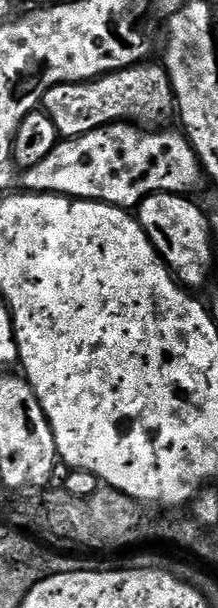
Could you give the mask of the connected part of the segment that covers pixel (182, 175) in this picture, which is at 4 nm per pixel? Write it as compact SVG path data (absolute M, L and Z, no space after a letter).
M121 122L107 124L81 136L61 139L46 158L21 171L18 184L21 184L21 189L25 191L70 196L72 199L96 200L125 210L139 207L147 196L153 196L159 192L192 194L200 184L200 176L202 180L200 159L196 157L192 143L183 131L168 131L172 130L149 130L139 124Z

